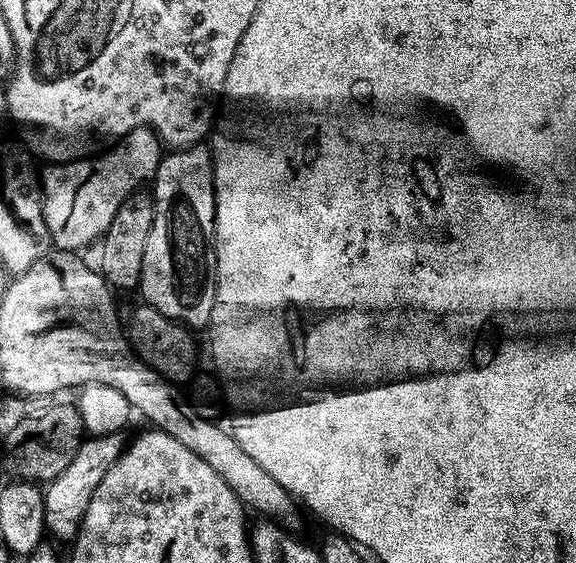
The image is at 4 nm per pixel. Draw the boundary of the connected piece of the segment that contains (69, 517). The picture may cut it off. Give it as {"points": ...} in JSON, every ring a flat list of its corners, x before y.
{"points":[[108,433,102,437,86,436,81,442,79,451,75,451,75,459,67,463,67,468,44,486,45,495,45,528,54,533,61,541,72,542,81,527,81,520,87,511,87,503,91,503,91,495,95,495,95,487,103,483,103,475,125,452,126,438,121,433]]}

